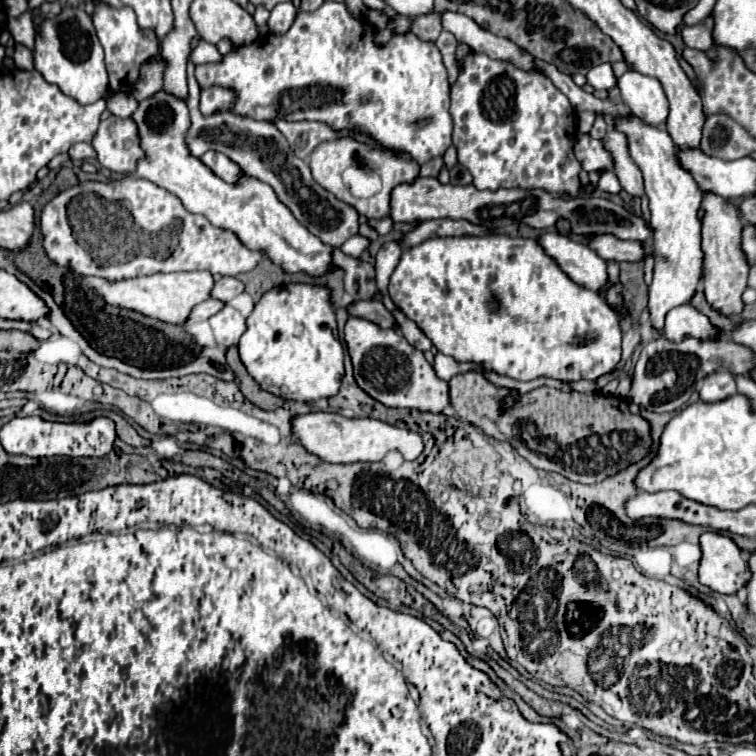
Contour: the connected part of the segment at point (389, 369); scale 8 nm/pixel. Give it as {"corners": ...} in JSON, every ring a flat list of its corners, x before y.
{"corners":[[350,316,344,328,344,340,354,362,356,384,386,408,416,408,434,414,452,408,448,382,436,376,432,364,426,362,424,352,414,348,400,332,384,330,370,320]]}

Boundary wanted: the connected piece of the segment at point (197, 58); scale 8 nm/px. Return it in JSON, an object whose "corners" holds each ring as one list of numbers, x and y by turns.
{"corners":[[200,40,198,46,192,52,194,64,208,64,208,62,220,62,224,56,218,52,218,48,206,40]]}

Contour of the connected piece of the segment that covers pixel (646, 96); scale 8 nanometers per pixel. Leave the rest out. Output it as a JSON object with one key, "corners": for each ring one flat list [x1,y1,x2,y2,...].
{"corners":[[626,72,618,80,622,100,628,104,630,112,642,118,650,126,662,128,668,118,668,98,664,94,662,84,640,72]]}

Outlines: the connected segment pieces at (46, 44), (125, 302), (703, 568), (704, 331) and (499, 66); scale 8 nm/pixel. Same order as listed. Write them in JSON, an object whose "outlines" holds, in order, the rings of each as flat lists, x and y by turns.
{"outlines":[[[64,6,60,16,48,16,36,34,34,66,46,82,56,84,66,96,80,104,92,104,108,96,108,72,104,66,104,50,94,32,90,16,84,8]],[[208,270,154,274,150,278,132,278,122,282,102,282,102,278,88,278,88,282,112,306,122,306,140,312,148,318,156,318,166,324,178,324,178,326,182,326,190,318,194,306,210,298,210,292,214,288,214,278]],[[704,532,700,536,700,582,718,594,734,594,750,580,750,568,730,536]],[[682,304,666,314,664,336,672,342,682,342,686,338,696,340,730,340,722,328,716,328,706,314,702,314,692,304]],[[470,52,460,60,460,76,452,84,452,118,454,118,454,146,458,148,458,162,474,176,478,190,498,188,544,188,564,194,580,192,580,162,574,156,576,142,576,112,570,100,540,72,522,70,506,60,494,60,488,54]]]}

